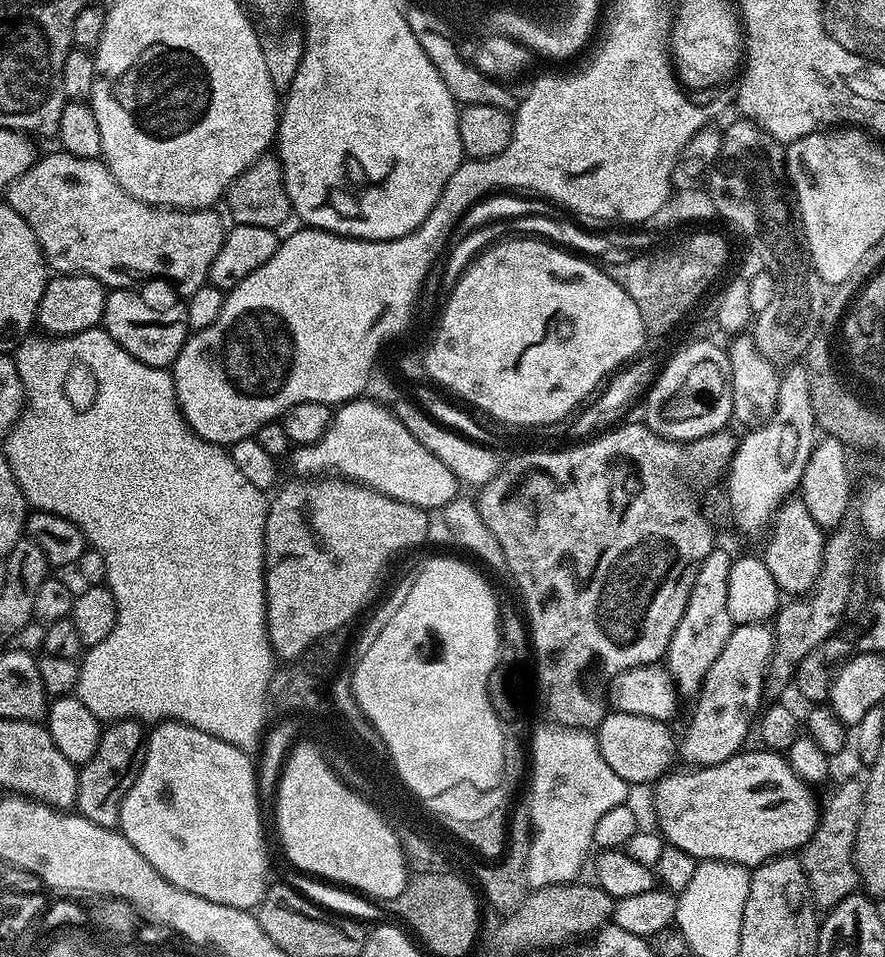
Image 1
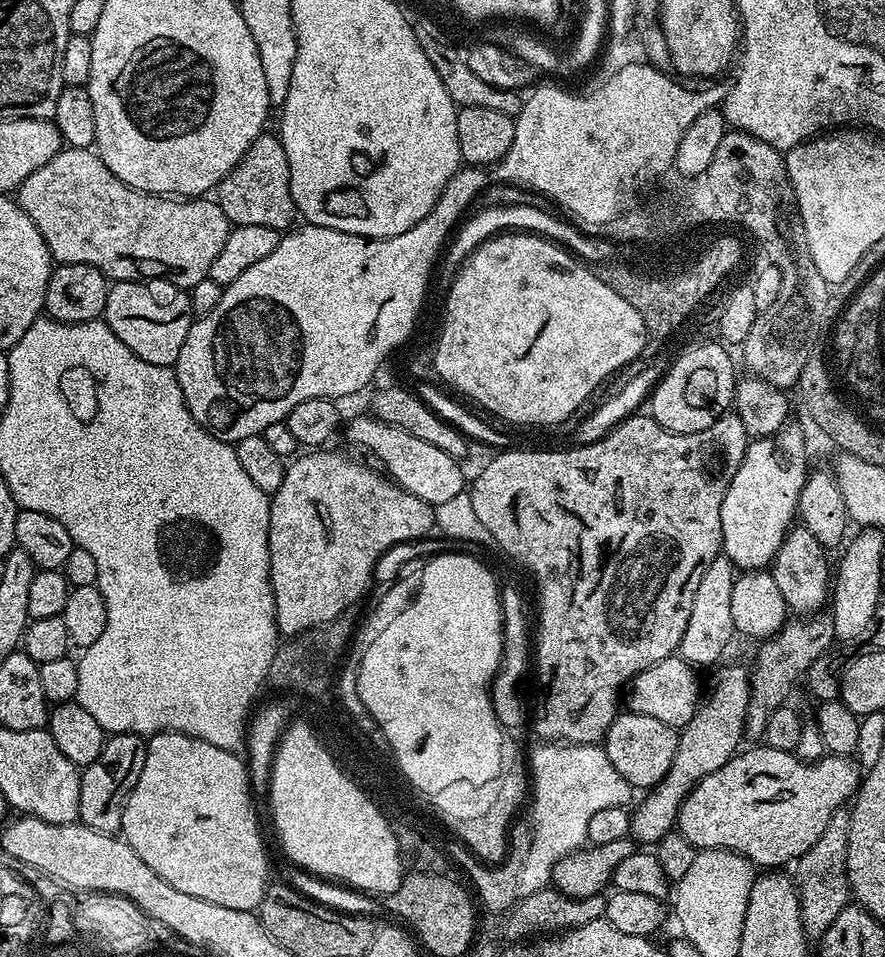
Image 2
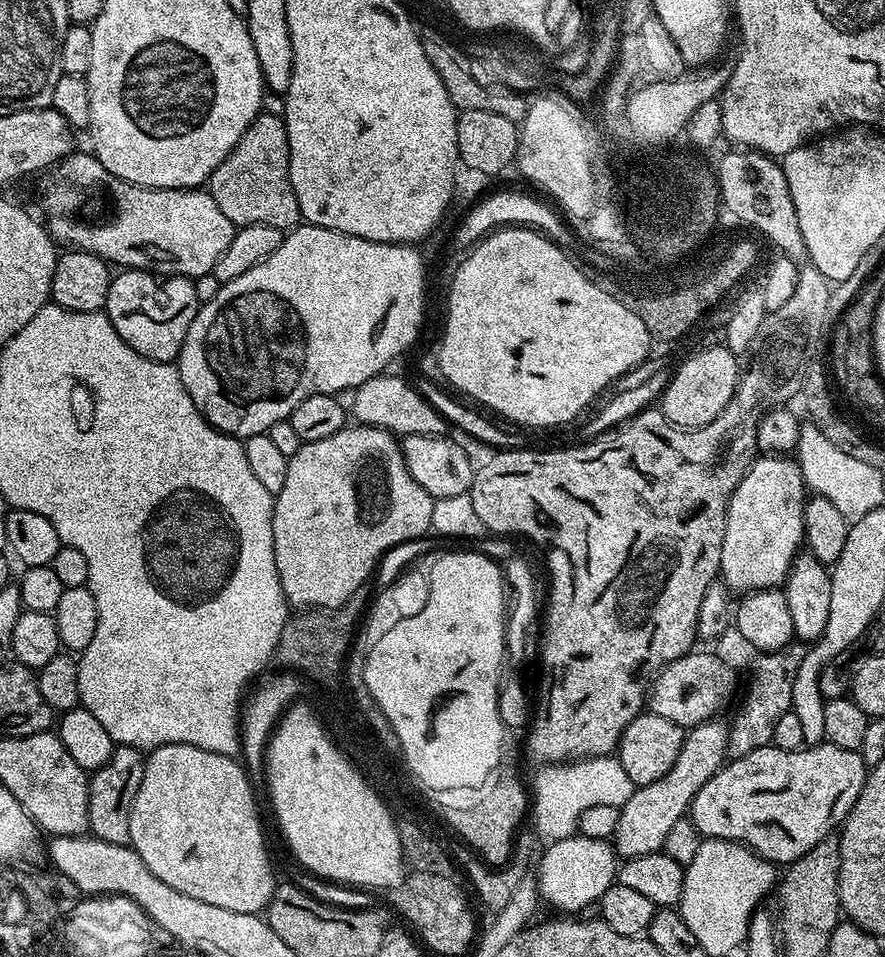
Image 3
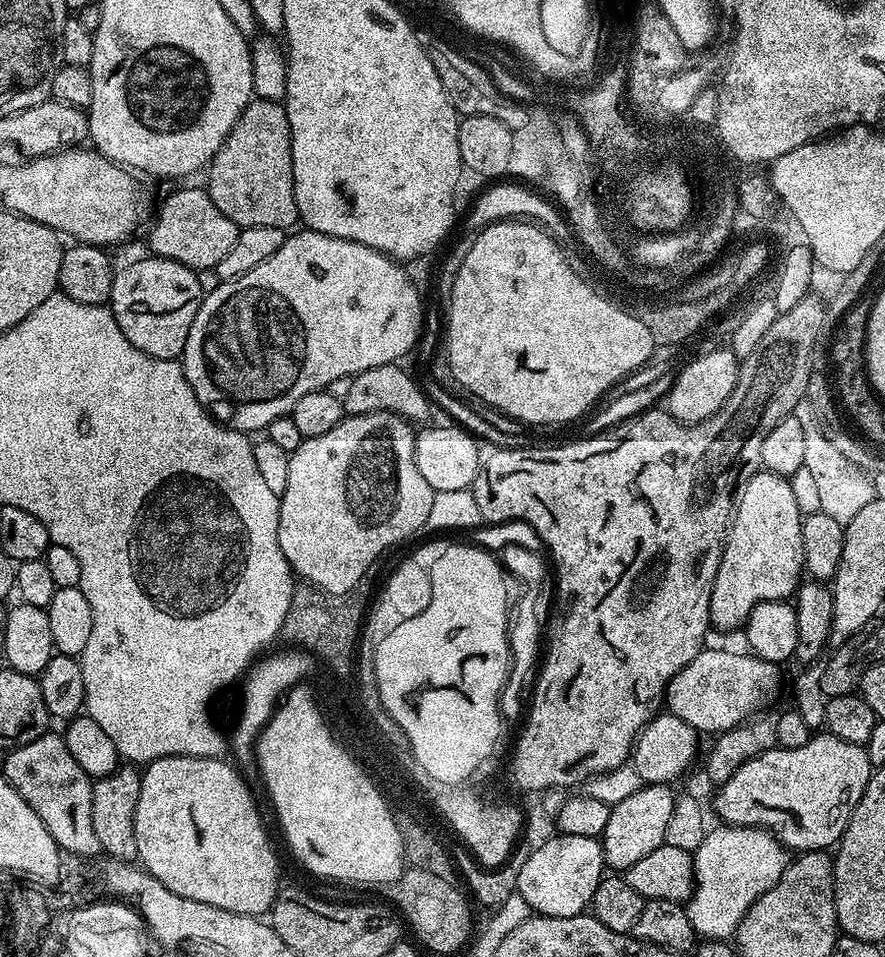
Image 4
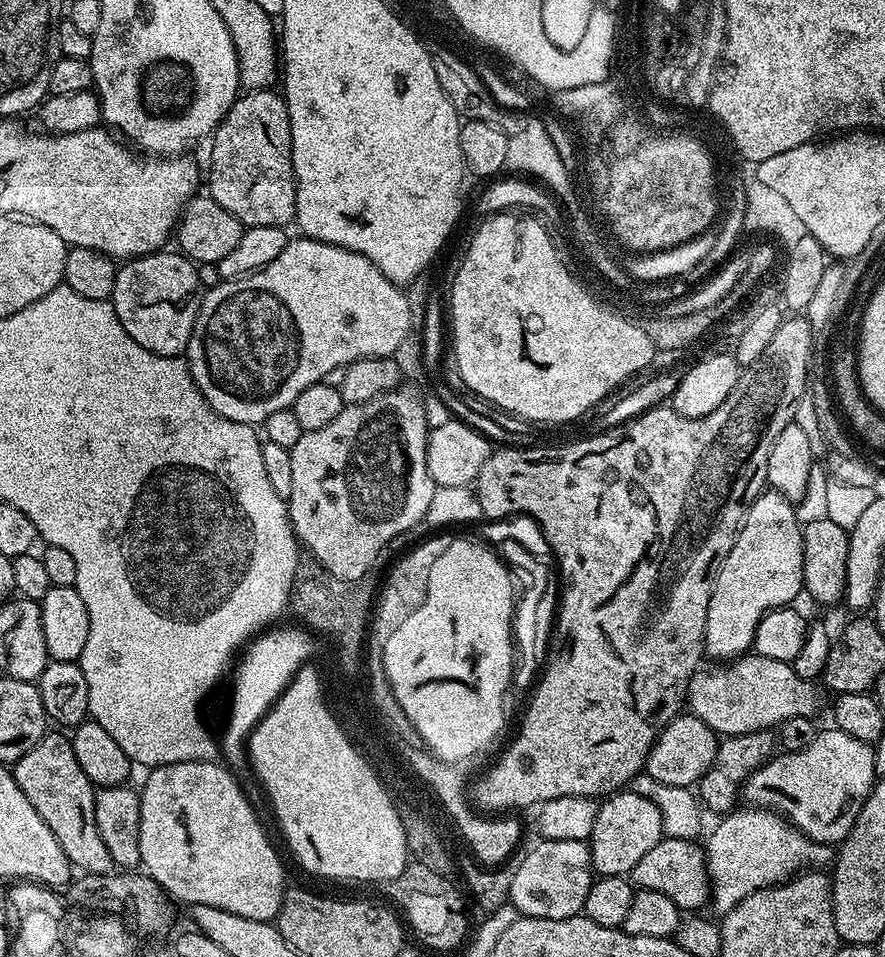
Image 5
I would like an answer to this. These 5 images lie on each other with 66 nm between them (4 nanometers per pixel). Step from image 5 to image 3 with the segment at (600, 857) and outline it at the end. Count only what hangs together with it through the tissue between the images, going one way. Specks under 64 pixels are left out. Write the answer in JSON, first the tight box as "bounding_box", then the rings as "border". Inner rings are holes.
{"bounding_box":[614,718,728,857],"border":[[[713,718],[684,733],[682,750],[678,758],[658,782],[639,785],[625,804],[619,805],[620,817],[614,837],[614,845],[621,857],[654,854],[665,847],[668,835],[677,831],[681,820],[689,815],[694,794],[710,782],[714,773],[723,768],[728,756],[728,727],[723,719]]]}

